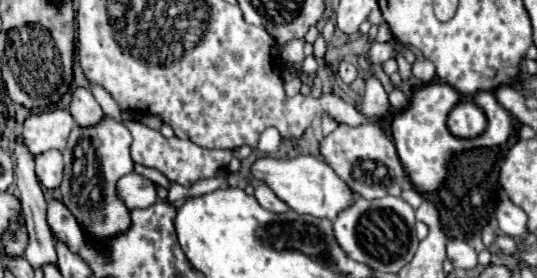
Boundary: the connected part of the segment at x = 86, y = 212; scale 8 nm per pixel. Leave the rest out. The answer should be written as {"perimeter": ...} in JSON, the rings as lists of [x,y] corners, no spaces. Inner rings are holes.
{"perimeter":[[[104,118],[98,126],[80,128],[74,126],[64,150],[64,180],[60,184],[64,206],[80,220],[84,234],[98,248],[104,248],[104,240],[128,232],[132,226],[130,210],[120,200],[116,192],[116,182],[134,170],[134,160],[130,156],[132,136],[122,122]]]}

